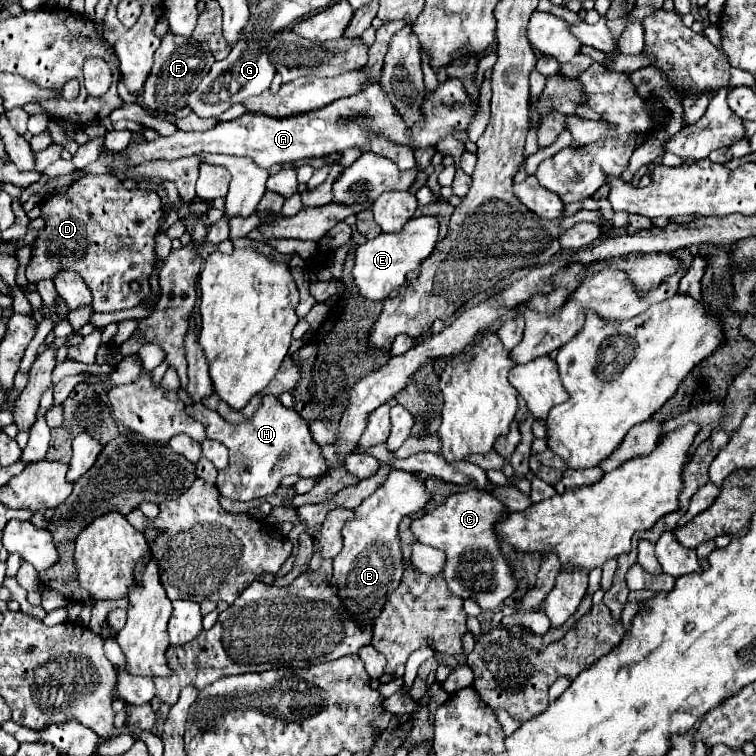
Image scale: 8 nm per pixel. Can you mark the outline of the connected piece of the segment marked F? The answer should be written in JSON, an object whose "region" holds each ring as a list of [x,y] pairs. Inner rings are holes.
{"region":[[[168,31],[162,37],[162,43],[154,55],[154,67],[142,91],[144,107],[148,107],[152,113],[158,113],[158,115],[172,115],[176,109],[186,105],[188,93],[196,89],[196,83],[200,83],[200,77],[208,73],[212,63],[214,63],[214,55],[210,53],[208,45]]]}

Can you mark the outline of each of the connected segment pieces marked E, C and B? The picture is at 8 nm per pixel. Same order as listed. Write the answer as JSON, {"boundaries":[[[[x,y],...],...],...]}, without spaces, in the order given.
{"boundaries":[[[[420,215],[408,219],[400,233],[380,233],[376,239],[366,241],[356,249],[356,265],[354,265],[354,281],[364,299],[384,301],[390,291],[398,289],[406,283],[406,275],[414,271],[424,257],[428,257],[438,241],[440,223],[434,215]]],[[[468,489],[450,495],[434,511],[412,521],[412,533],[420,543],[446,551],[448,575],[444,579],[448,581],[448,589],[460,599],[476,601],[482,611],[496,611],[518,587],[514,569],[504,559],[496,541],[494,525],[500,521],[502,509],[504,505],[494,495],[482,489]]],[[[392,469],[386,481],[372,495],[368,495],[360,507],[354,509],[356,517],[346,521],[348,525],[342,529],[344,547],[334,557],[334,575],[330,583],[336,585],[338,595],[346,607],[364,607],[360,611],[352,611],[356,621],[374,621],[380,615],[384,601],[398,587],[404,571],[398,525],[404,515],[420,511],[430,499],[432,493],[426,491],[426,485],[418,475]]]]}

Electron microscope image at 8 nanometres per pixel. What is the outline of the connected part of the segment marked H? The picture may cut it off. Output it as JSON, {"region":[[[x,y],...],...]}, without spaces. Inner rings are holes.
{"region":[[[264,395],[256,413],[238,425],[224,421],[216,411],[206,409],[202,403],[186,407],[186,411],[206,427],[208,439],[220,441],[230,451],[230,463],[226,469],[218,471],[216,481],[216,487],[224,497],[252,501],[274,493],[284,475],[318,479],[328,473],[328,463],[322,457],[320,445],[312,441],[308,423],[294,409],[284,407],[276,397]]]}

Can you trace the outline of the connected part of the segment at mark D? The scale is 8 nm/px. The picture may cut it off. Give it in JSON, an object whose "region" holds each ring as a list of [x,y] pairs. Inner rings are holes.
{"region":[[[84,175],[80,181],[74,181],[64,195],[50,195],[42,207],[42,217],[46,219],[46,227],[42,235],[34,243],[34,257],[26,269],[26,277],[30,283],[40,279],[54,277],[60,269],[76,271],[92,291],[94,311],[110,313],[120,309],[132,309],[140,305],[150,295],[148,277],[156,263],[154,253],[154,235],[158,233],[158,221],[162,217],[162,203],[156,191],[146,189],[126,189],[120,179],[112,175]],[[138,281],[142,293],[134,293],[130,283]]]}

